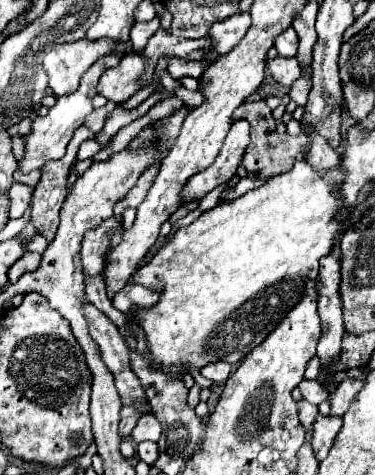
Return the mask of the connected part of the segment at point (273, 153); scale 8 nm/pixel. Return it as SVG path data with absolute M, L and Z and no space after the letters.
M257 101L257 103L241 103L239 109L233 113L233 121L237 119L247 119L251 125L251 143L247 147L247 155L243 159L245 169L249 173L249 177L263 177L269 179L273 175L285 173L293 167L295 161L305 159L305 153L309 149L309 139L305 135L305 131L301 131L299 137L291 137L291 135L277 135L275 127L273 127L273 117L271 117L271 109L267 107L265 101Z

